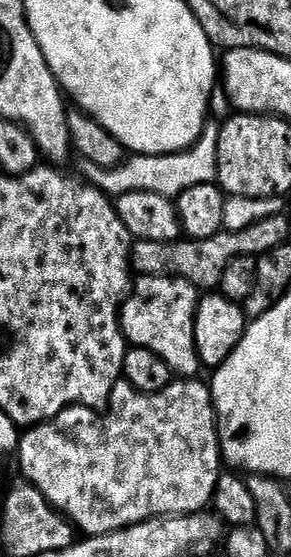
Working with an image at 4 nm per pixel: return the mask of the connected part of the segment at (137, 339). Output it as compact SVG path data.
M138 276L122 302L120 313L127 345L160 354L175 377L197 377L200 365L194 341L194 319L199 299L199 289L186 280L172 276Z

